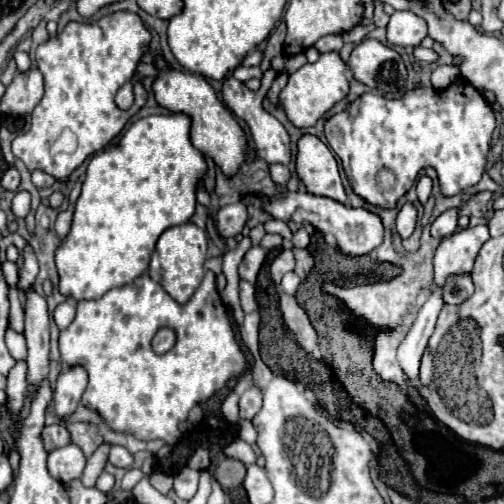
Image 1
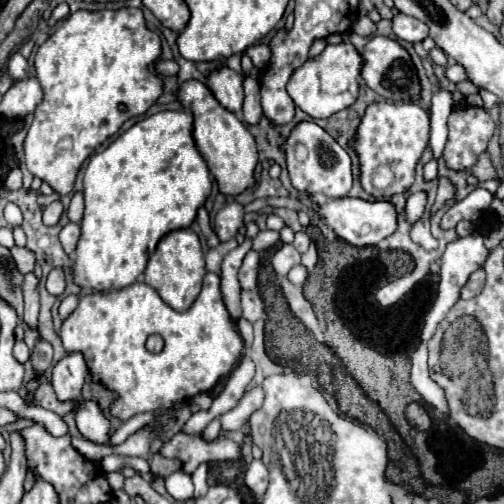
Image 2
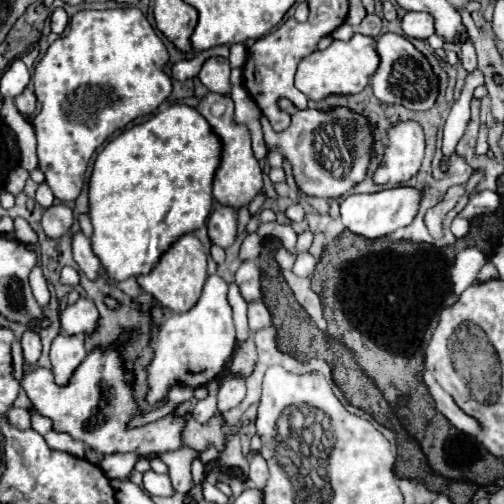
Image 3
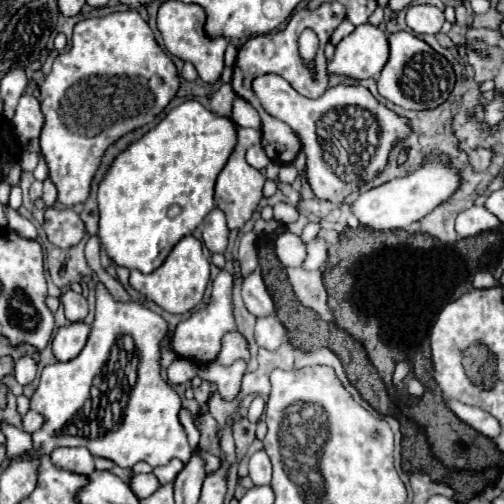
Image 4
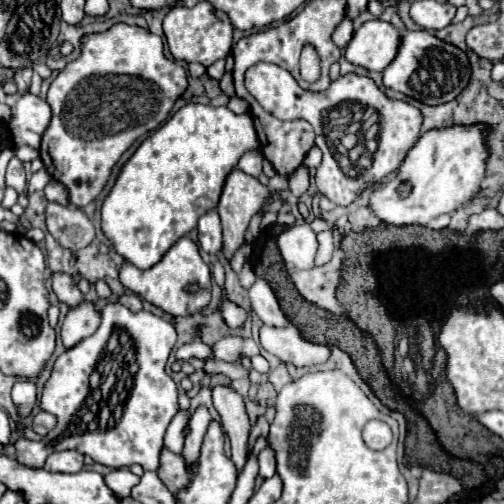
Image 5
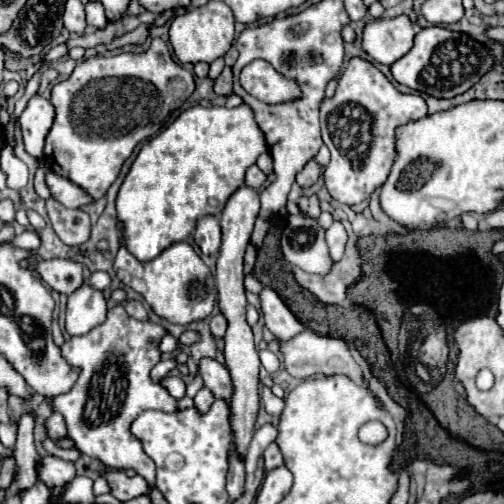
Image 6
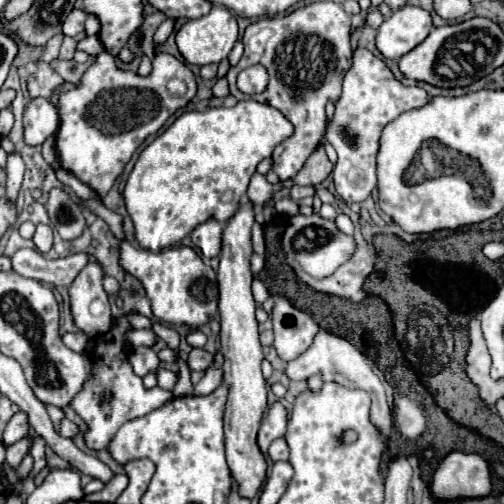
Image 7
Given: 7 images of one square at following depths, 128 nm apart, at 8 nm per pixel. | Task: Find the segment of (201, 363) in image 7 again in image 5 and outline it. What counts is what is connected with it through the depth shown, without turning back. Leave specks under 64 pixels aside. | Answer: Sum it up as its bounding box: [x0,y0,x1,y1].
[212,386,250,470]

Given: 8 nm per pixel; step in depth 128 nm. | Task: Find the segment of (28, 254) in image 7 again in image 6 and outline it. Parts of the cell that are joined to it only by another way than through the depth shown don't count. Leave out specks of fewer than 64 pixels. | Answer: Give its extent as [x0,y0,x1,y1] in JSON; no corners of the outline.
[22,258,84,296]

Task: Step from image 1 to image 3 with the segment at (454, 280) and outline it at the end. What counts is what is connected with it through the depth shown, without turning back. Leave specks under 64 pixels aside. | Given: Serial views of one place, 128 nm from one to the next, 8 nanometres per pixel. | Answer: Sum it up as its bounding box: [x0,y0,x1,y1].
[474,262,498,286]

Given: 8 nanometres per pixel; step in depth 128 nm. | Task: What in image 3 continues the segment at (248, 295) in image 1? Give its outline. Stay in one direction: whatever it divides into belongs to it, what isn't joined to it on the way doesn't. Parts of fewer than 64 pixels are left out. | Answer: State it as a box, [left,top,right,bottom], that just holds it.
[248,302,270,332]

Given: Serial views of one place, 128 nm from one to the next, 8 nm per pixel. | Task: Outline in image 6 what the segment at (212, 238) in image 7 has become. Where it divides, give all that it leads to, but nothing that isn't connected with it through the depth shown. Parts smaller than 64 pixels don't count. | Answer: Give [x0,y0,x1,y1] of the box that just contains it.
[194,216,220,254]

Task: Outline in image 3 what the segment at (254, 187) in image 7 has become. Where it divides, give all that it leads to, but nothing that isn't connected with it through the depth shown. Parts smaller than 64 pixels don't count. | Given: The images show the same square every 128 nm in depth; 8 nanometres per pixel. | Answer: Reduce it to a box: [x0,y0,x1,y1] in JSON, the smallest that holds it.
[232,86,266,160]

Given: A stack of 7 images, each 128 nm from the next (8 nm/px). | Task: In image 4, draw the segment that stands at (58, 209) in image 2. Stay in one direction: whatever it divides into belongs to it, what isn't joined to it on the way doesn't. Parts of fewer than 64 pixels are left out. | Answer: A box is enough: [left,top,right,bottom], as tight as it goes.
[44,208,84,248]

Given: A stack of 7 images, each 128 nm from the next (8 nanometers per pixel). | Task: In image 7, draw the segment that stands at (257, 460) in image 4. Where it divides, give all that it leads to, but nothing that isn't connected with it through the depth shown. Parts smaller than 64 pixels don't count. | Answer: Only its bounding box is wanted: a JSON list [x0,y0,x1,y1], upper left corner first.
[268,438,288,462]

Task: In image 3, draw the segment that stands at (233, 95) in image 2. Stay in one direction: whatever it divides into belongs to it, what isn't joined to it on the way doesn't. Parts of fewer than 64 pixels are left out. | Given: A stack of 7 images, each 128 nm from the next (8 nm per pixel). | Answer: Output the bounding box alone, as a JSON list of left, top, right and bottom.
[198,58,232,96]

